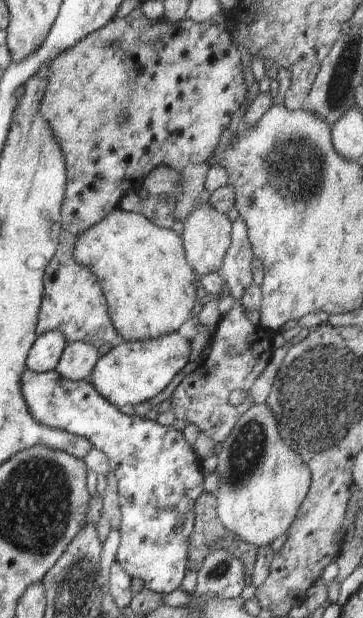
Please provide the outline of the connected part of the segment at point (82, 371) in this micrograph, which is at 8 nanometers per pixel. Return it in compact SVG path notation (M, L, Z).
M73 341L66 344L55 370L64 379L89 380L91 371L100 357L98 349L91 343Z

